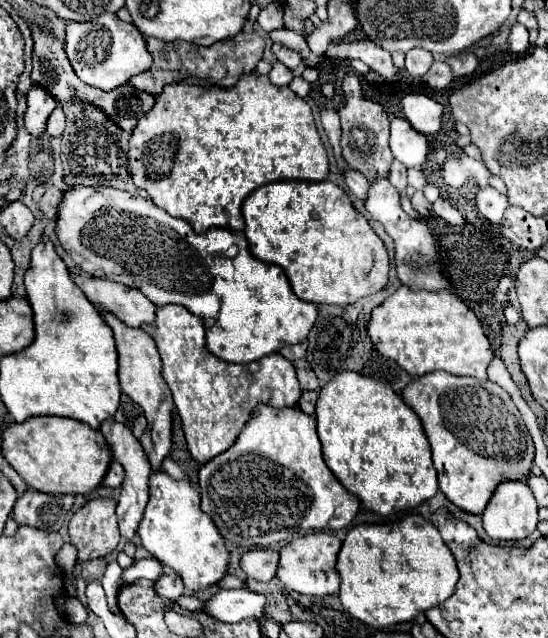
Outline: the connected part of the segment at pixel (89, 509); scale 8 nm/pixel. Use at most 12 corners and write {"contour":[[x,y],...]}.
{"contour":[[92,499],[70,519],[78,561],[110,555],[114,499]]}

